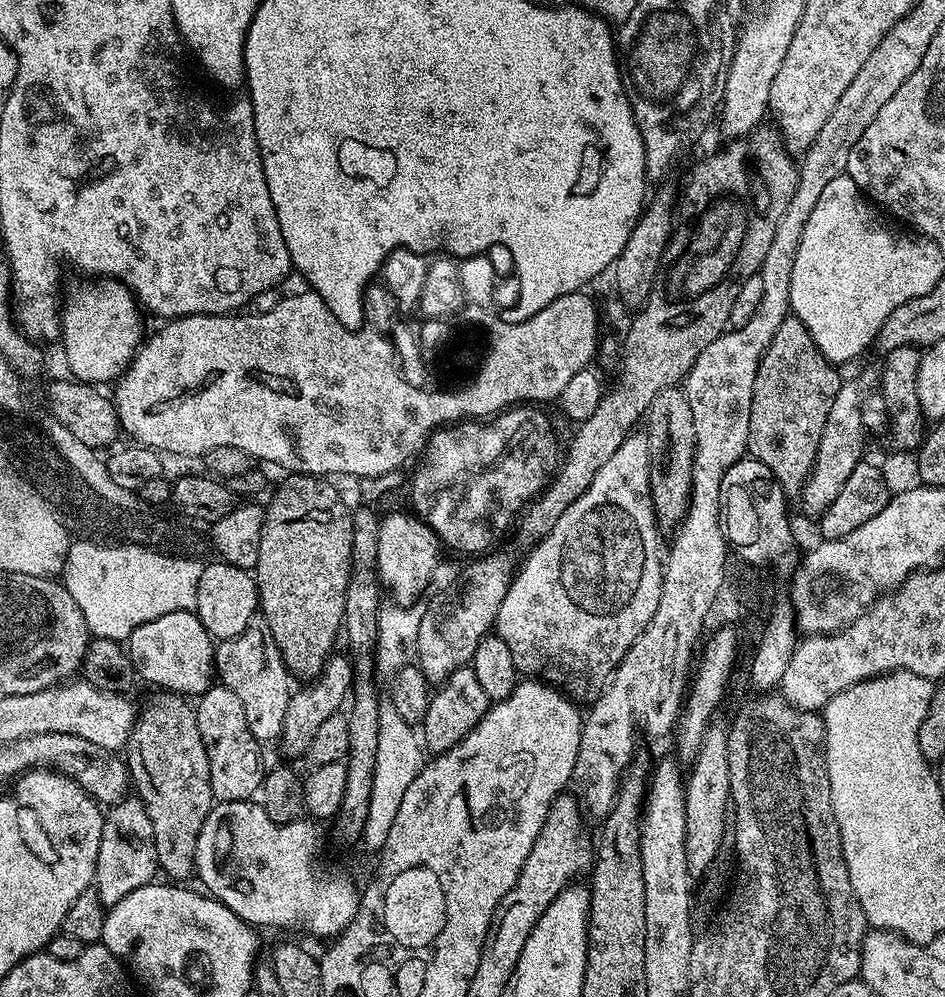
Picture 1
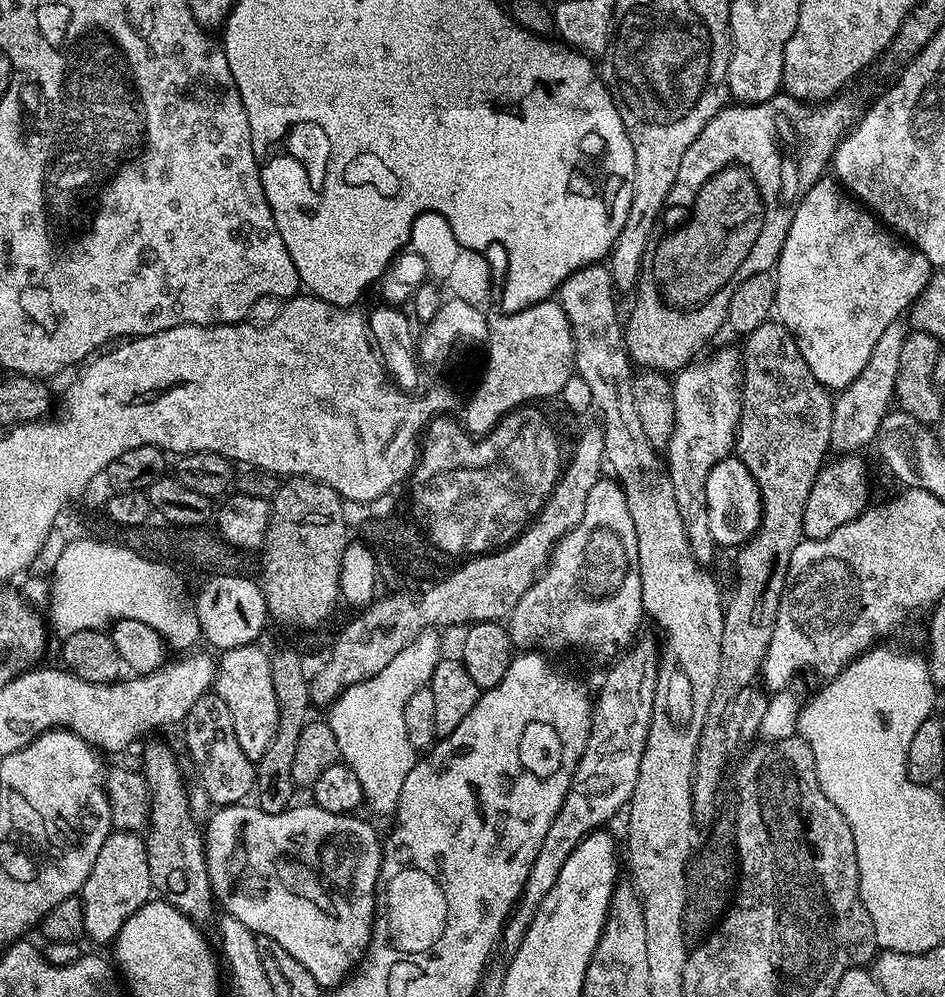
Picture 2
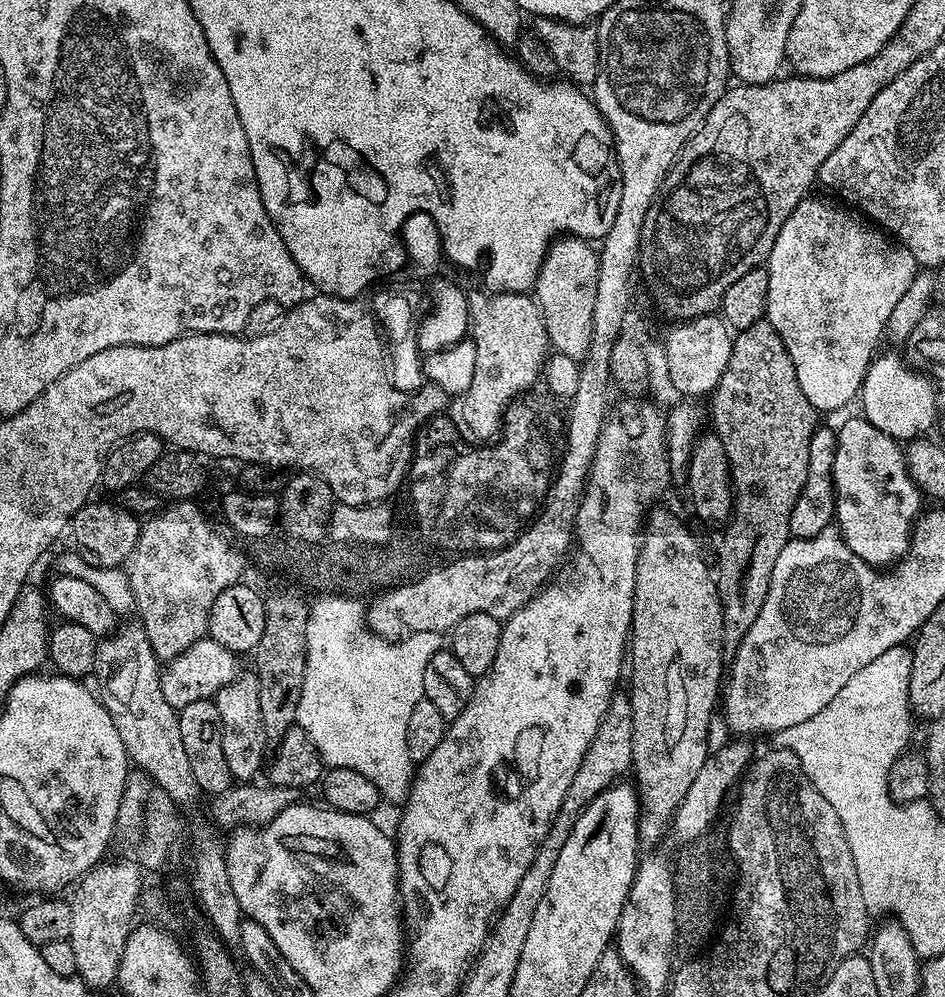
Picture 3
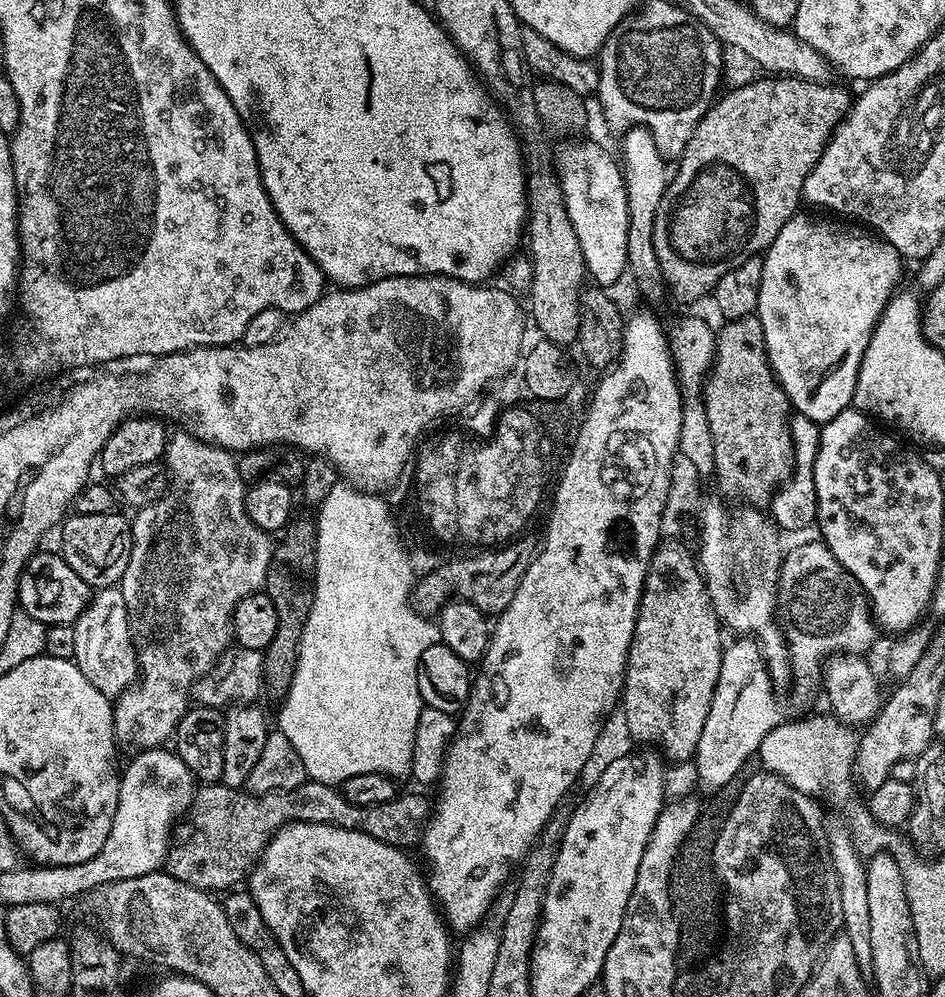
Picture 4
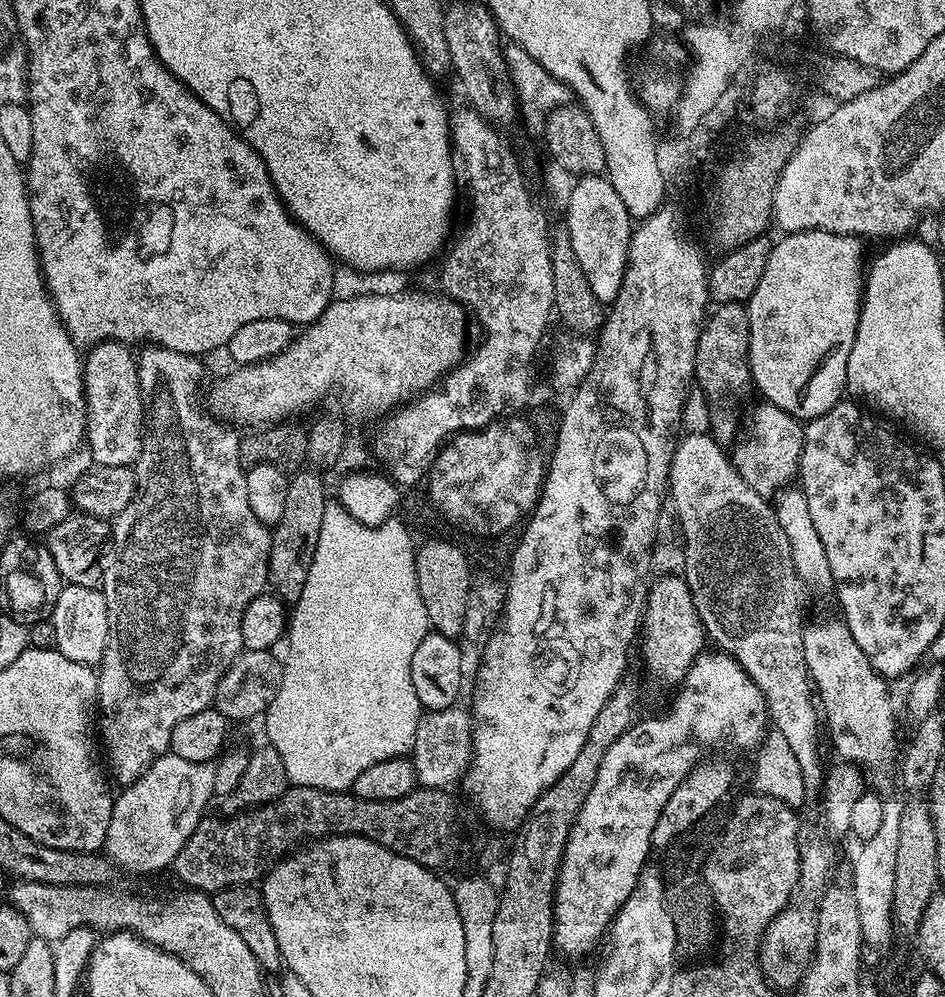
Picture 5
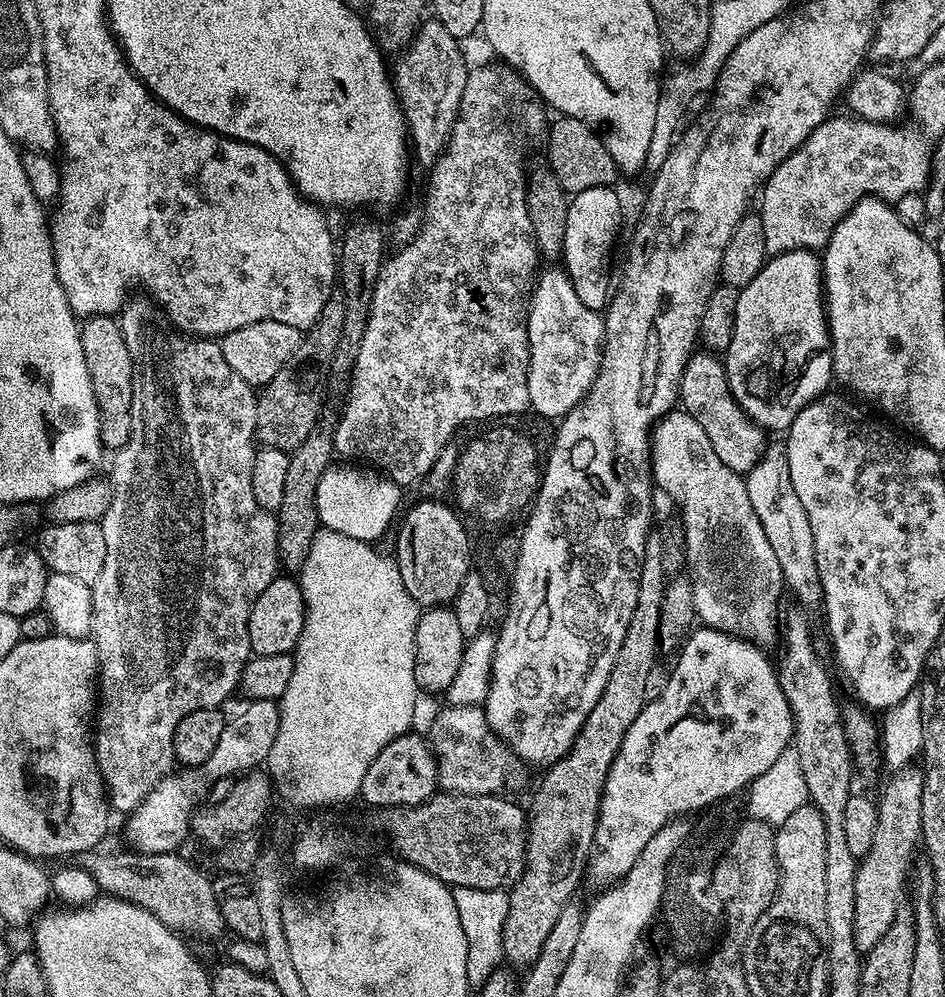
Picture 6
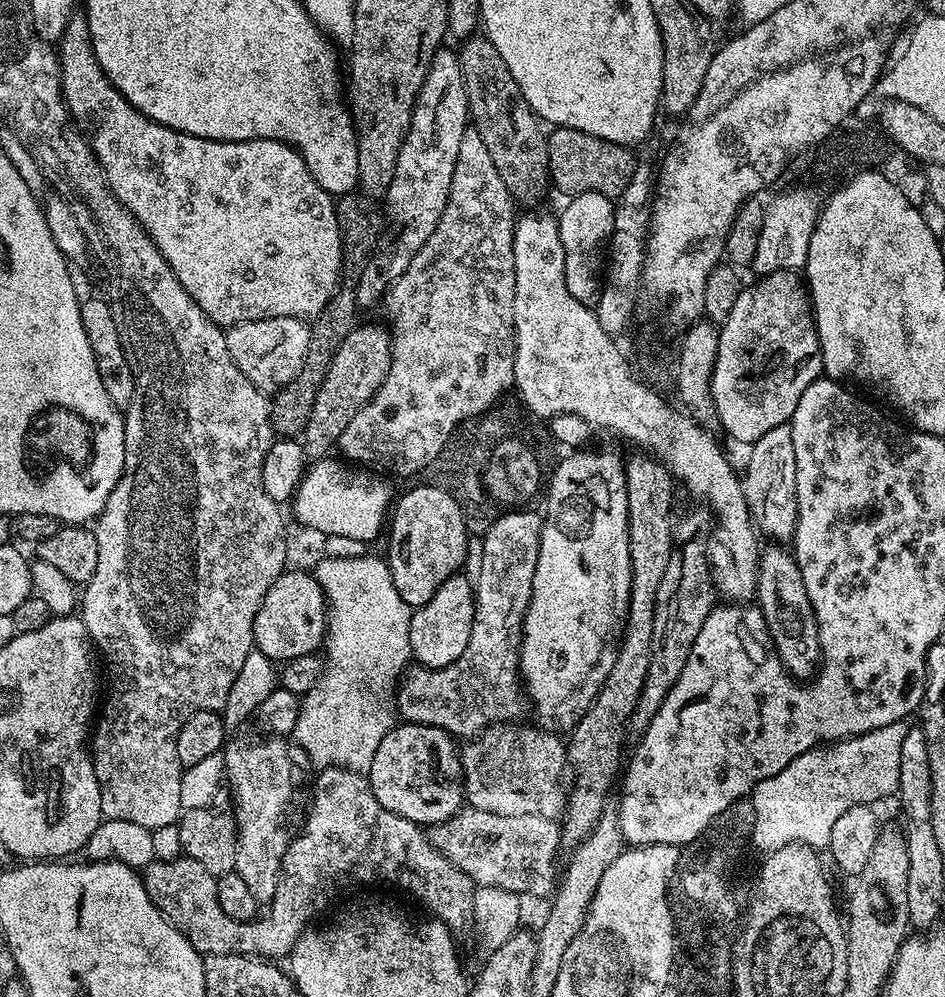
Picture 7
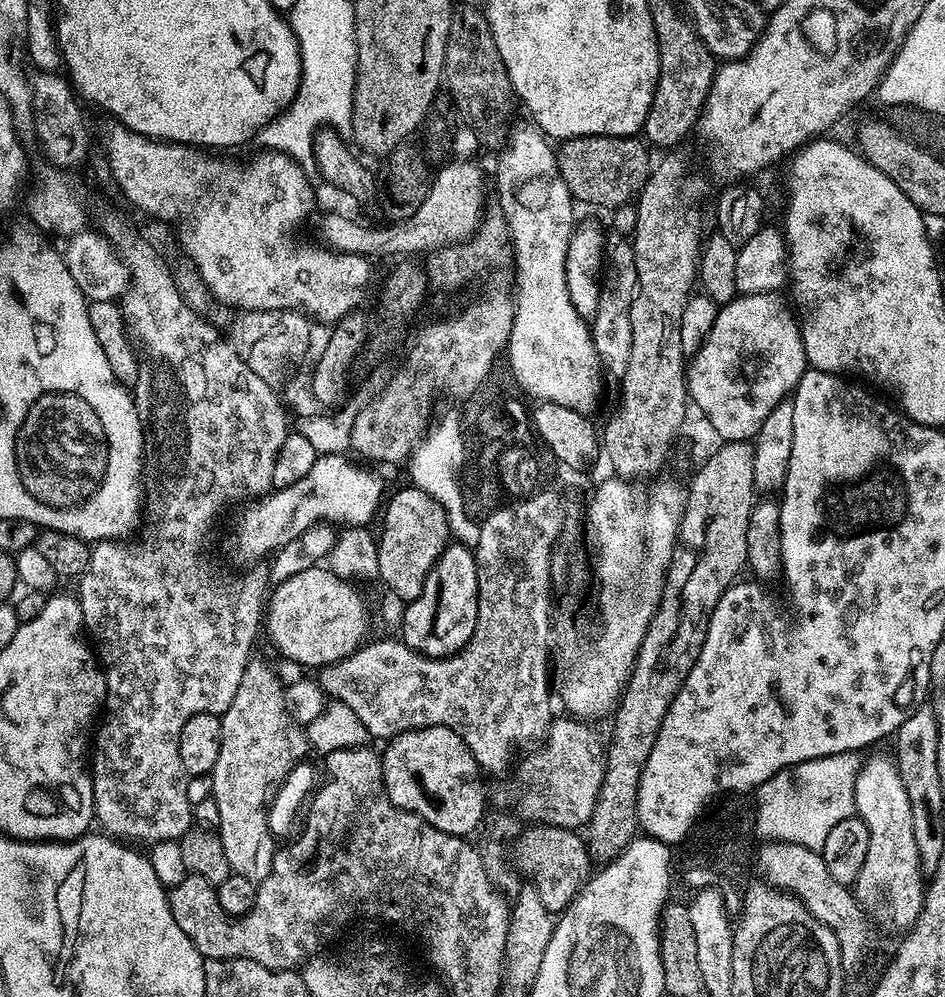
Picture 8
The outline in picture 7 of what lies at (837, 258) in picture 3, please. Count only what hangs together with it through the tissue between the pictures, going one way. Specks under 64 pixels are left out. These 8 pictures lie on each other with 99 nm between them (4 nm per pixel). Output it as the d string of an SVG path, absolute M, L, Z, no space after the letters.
M795 271L791 272L772 272L768 276L760 276L757 284L741 287L738 294L738 302L734 302L734 310L730 310L730 318L719 325L720 337L718 338L718 356L714 362L712 371L712 397L716 407L717 421L726 430L727 434L736 441L750 446L762 435L791 421L794 410L798 406L798 398L802 398L802 393L806 391L806 386L810 386L815 380L821 379L824 367L822 366L822 354L820 353L820 343L816 333L816 319L812 316L812 301L808 294L805 281L801 279Z

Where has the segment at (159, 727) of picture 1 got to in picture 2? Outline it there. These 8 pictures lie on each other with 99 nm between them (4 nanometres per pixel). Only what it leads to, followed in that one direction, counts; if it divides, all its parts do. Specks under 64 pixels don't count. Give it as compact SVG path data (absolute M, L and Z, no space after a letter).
M152 744L144 752L144 765L142 765L144 781L148 783L148 789L152 795L152 809L148 815L150 827L146 832L146 854L148 855L150 882L153 889L170 906L182 910L194 921L197 926L204 923L212 916L212 904L214 908L214 897L212 895L212 883L204 857L204 840L198 821L192 817L190 802L188 801L188 788L184 784L184 776L180 773L180 764L176 756L164 744Z

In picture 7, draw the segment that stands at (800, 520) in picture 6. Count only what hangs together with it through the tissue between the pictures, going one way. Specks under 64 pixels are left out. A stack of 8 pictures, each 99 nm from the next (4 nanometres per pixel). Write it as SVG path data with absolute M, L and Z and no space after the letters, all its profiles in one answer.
M789 423L776 426L749 447L746 472L742 474L743 492L757 529L769 539L788 542L795 537L797 506L797 462L793 430Z

